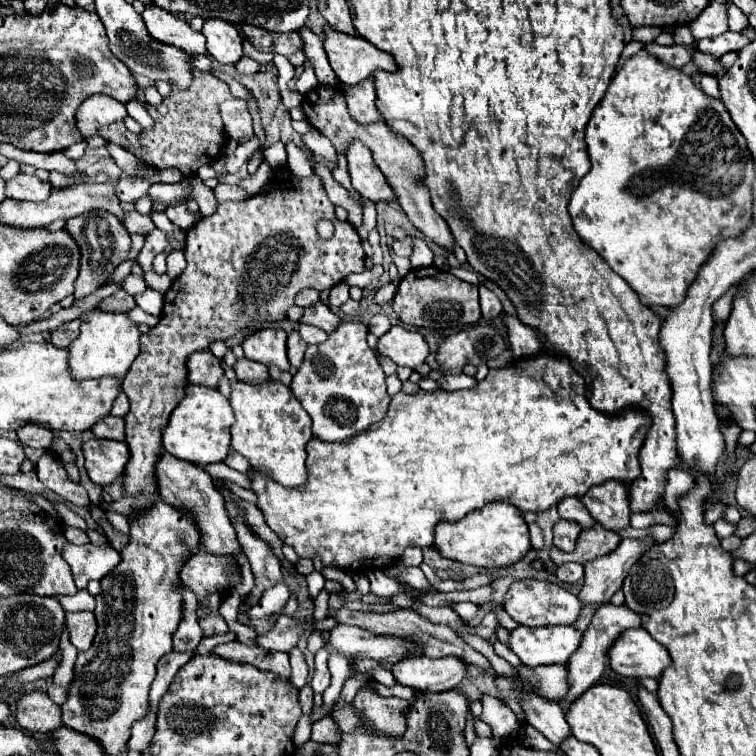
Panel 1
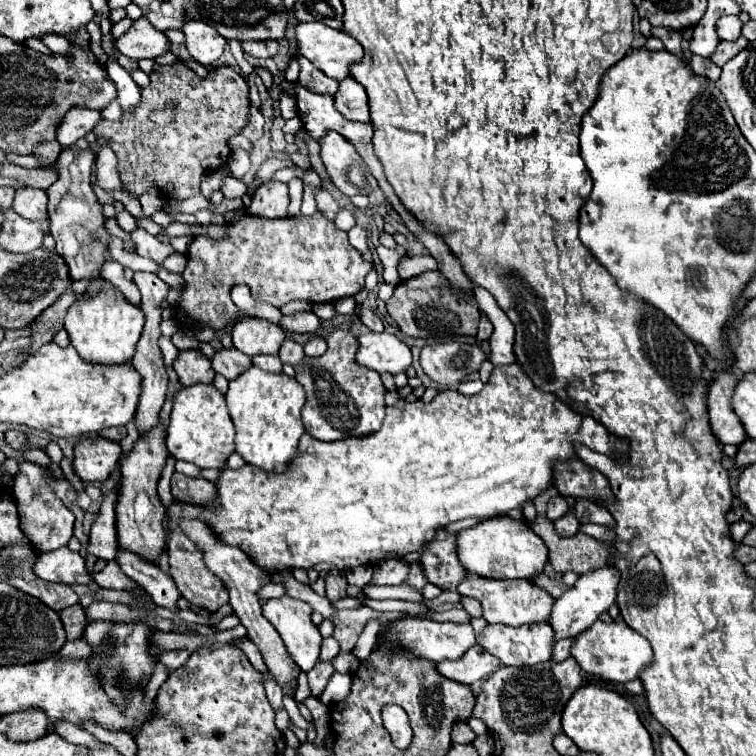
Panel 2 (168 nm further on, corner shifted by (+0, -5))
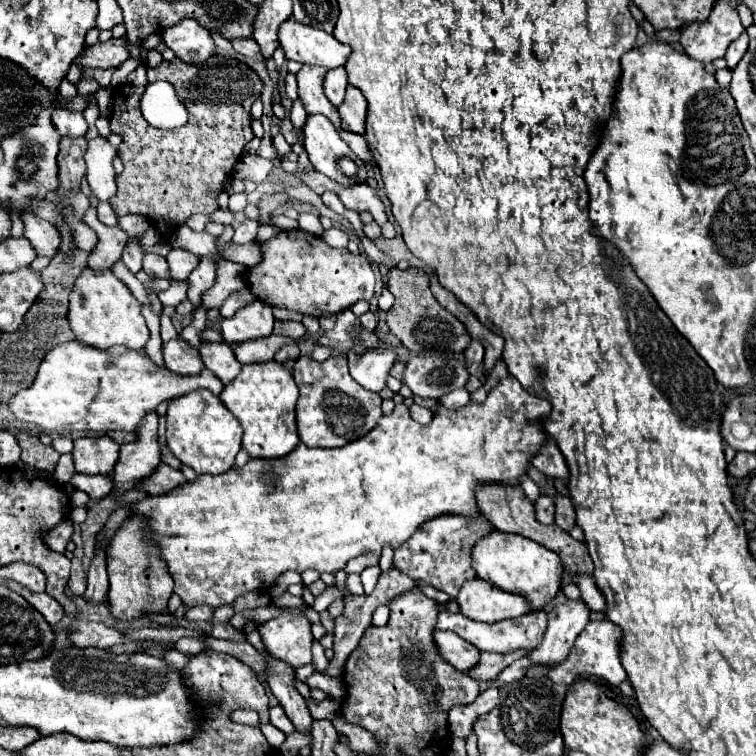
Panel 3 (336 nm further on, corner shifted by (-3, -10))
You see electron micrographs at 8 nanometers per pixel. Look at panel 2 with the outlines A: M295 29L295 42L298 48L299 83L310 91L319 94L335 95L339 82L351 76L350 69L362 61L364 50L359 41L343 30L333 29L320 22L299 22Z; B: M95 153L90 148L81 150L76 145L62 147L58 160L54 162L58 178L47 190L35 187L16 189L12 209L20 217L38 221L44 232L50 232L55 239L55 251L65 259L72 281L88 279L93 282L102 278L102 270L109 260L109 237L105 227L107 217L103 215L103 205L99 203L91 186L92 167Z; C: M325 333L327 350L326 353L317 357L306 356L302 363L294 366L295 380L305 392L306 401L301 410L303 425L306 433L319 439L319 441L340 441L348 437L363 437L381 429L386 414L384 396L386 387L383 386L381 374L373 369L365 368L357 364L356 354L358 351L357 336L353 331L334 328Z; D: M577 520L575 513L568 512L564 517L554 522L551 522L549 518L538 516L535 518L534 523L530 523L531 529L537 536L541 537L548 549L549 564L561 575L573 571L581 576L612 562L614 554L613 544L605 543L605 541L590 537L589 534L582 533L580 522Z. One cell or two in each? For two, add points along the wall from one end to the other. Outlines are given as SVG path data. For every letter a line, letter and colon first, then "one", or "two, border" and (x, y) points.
A: two, border (298, 55), (302, 55), (310, 60), (322, 72), (338, 82)
B: two, border (46, 190), (47, 211), (49, 231)
C: one
D: two, border (553, 522), (552, 527), (560, 536), (571, 536), (580, 530)

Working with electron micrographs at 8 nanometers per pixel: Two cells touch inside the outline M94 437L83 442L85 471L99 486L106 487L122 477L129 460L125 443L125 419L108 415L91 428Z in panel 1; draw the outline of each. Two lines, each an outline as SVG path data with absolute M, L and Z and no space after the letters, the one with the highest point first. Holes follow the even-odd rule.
M108 415L91 428L94 438L125 441L125 419Z
M94 437L83 442L82 452L87 475L102 487L122 477L130 455L125 441Z

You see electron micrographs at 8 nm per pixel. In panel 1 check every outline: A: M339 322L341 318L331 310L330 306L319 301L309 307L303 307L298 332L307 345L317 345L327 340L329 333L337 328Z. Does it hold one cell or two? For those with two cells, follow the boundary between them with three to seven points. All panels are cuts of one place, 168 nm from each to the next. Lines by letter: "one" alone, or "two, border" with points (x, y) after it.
A: two, border (300, 324), (312, 324), (328, 334)

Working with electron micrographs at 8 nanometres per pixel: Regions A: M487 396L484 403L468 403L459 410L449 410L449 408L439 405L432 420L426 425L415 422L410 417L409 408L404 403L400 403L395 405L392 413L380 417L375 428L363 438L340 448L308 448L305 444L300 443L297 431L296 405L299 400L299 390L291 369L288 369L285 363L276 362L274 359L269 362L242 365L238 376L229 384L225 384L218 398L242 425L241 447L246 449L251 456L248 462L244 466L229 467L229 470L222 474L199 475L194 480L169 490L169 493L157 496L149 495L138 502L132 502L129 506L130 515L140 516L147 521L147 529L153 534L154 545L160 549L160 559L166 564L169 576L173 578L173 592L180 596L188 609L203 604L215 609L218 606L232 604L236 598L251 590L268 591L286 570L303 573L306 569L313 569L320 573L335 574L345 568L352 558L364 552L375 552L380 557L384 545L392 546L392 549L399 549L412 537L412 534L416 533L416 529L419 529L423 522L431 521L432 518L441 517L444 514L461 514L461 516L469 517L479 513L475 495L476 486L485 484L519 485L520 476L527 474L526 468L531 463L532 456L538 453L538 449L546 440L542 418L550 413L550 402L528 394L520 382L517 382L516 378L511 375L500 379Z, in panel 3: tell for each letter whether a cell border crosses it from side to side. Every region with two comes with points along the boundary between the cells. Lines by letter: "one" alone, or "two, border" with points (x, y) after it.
A: two, border (299, 442), (290, 452), (282, 457), (251, 457)

